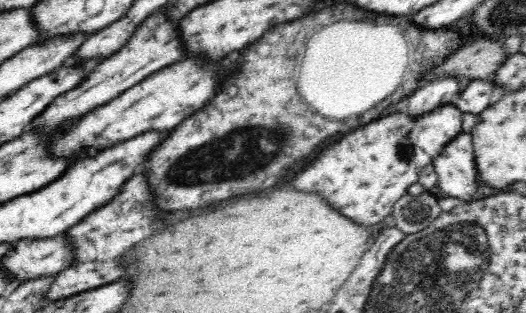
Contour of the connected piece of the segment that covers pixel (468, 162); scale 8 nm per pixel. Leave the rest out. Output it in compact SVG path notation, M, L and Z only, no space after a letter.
M462 132L446 144L432 164L438 176L436 192L445 192L459 202L475 200L475 194L483 184L478 178L480 173L469 133Z

